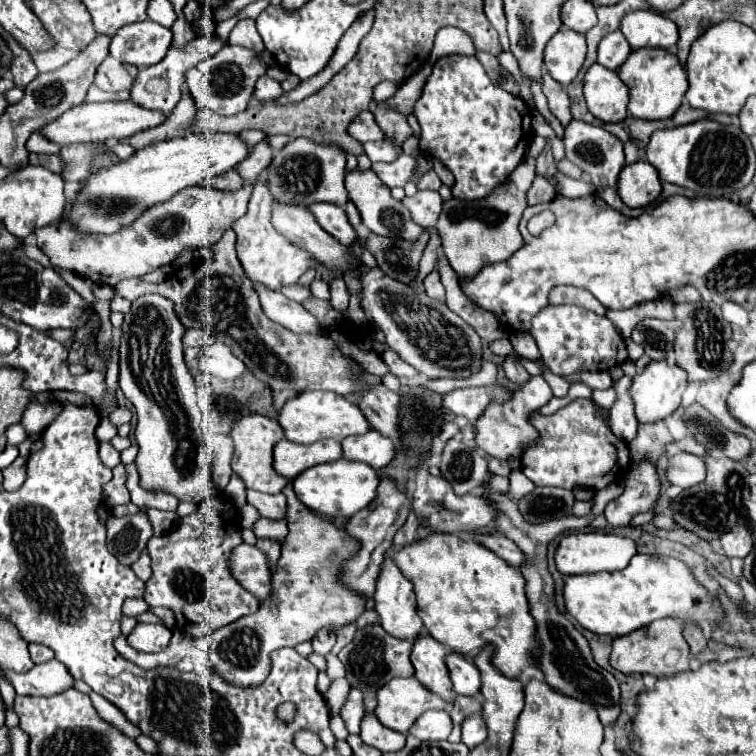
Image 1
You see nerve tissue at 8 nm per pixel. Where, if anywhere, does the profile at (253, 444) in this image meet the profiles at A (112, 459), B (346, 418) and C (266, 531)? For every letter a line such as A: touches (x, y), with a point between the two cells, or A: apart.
A: apart
B: touches (280, 426)
C: apart

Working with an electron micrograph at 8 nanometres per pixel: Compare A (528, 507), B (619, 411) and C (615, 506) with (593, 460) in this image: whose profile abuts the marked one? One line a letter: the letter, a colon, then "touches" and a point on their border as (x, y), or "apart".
A: touches (555, 486)
B: touches (616, 435)
C: touches (624, 471)

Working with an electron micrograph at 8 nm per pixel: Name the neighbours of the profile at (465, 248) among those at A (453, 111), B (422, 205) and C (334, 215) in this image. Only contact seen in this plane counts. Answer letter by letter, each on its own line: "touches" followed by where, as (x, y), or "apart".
A: touches (495, 188)
B: touches (439, 214)
C: apart

